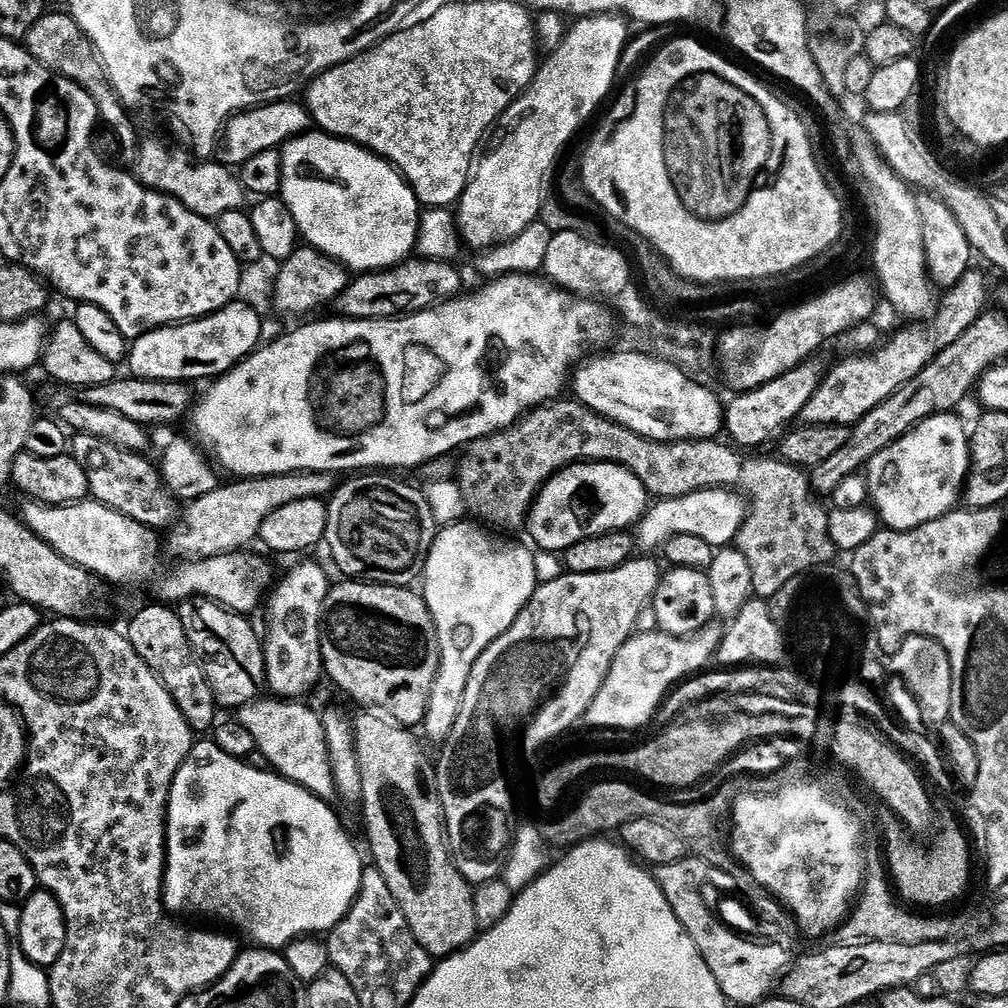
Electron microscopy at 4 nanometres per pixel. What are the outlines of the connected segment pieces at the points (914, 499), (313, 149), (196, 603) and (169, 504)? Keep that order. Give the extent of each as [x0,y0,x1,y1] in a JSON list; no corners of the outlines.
[[864,414,970,533],[279,130,422,274],[186,598,265,682],[70,433,177,527]]

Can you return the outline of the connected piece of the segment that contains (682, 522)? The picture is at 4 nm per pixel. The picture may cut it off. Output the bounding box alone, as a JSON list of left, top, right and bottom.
[635,488,749,549]

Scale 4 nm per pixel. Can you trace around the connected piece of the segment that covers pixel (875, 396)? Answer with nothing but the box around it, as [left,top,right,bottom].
[799,270,987,427]

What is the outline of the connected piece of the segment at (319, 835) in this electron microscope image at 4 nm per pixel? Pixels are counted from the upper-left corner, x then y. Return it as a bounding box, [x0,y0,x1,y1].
[164,738,365,950]

